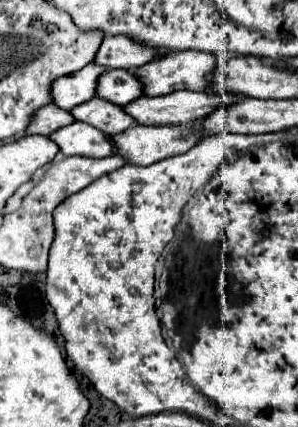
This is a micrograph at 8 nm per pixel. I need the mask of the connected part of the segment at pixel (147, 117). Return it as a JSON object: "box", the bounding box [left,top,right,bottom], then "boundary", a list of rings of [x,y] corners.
{"box":[124,91,246,125],"boundary":[[[174,91],[170,95],[160,95],[160,97],[140,97],[134,103],[126,105],[124,111],[130,113],[136,123],[140,125],[192,125],[194,121],[202,119],[204,115],[208,117],[210,113],[214,113],[218,107],[222,105],[230,105],[230,103],[238,103],[246,99],[244,95],[214,95],[210,91],[202,91],[202,93],[194,93],[194,91]]]}

